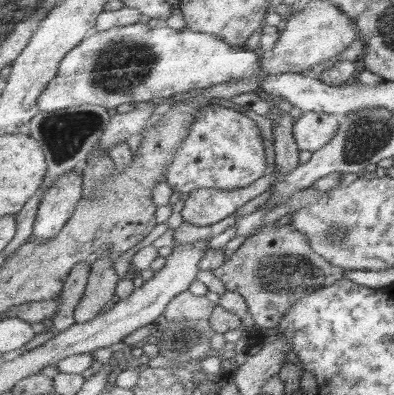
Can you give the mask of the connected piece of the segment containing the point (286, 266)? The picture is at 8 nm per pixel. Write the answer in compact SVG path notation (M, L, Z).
M273 221L250 235L213 274L228 291L239 292L246 298L249 315L259 326L278 330L290 308L302 298L342 281L345 272L342 266L335 266L314 251L310 237L292 223L276 226Z

